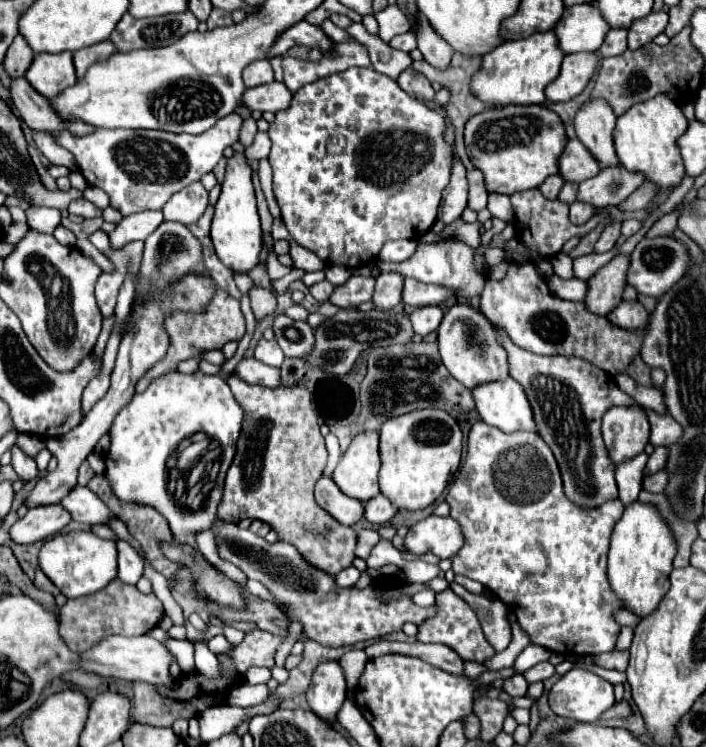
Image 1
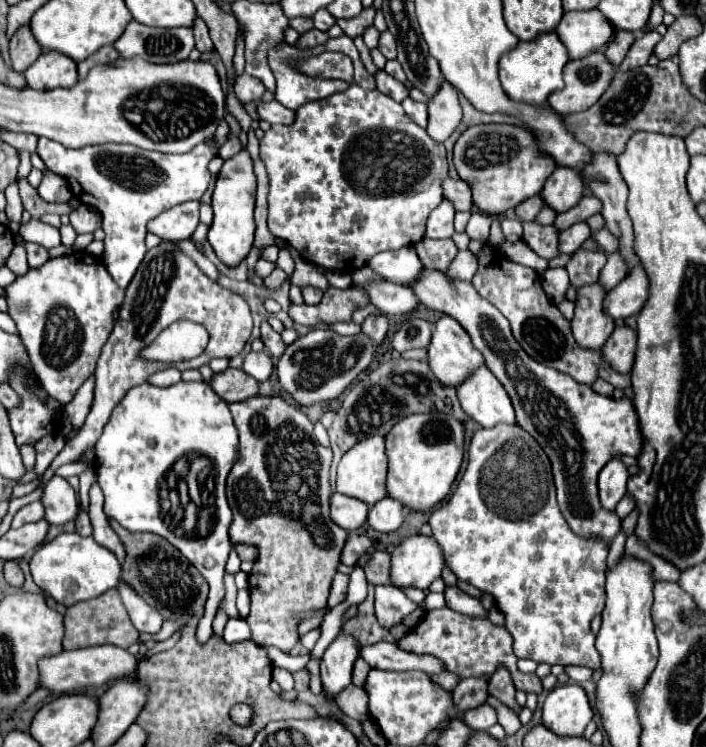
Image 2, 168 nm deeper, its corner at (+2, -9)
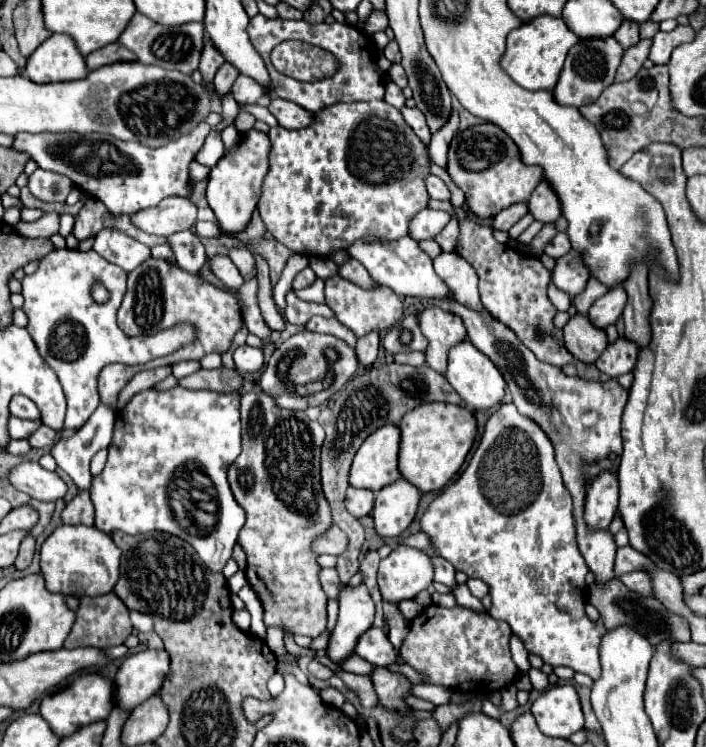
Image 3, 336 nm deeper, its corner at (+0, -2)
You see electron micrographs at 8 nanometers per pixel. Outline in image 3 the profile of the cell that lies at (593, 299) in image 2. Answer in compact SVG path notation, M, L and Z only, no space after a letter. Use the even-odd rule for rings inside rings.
M577 313L567 321L563 327L565 333L565 347L585 363L595 363L601 351L607 347L607 333L605 329L595 327L587 315Z

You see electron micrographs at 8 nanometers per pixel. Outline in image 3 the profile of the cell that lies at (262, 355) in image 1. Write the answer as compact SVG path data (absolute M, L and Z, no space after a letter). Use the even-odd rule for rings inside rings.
M249 345L239 347L233 353L233 359L235 359L235 367L241 373L255 373L255 371L261 371L263 365L265 365L263 349L255 349L255 347L249 347Z

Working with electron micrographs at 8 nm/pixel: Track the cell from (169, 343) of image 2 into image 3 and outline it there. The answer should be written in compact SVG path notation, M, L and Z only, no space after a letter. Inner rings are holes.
M53 249L41 259L39 269L23 281L23 311L29 319L27 331L35 341L39 355L59 377L67 400L63 429L78 429L99 407L97 375L109 363L147 363L155 357L175 353L195 341L195 325L177 323L149 337L125 335L117 321L117 309L125 297L127 273L113 263L107 263L99 253L79 249ZM93 283L109 289L109 299L97 303L91 295Z

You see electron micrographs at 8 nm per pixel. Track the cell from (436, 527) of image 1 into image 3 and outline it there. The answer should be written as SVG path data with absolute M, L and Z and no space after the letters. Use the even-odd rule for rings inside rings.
M397 545L387 559L379 563L379 587L385 601L399 603L413 599L433 583L431 557L415 547Z

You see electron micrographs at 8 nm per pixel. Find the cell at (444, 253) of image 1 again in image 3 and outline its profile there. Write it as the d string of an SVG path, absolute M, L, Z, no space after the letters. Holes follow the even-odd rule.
M445 299L445 305L451 313L459 315L467 327L469 341L501 371L505 377L507 389L511 391L517 411L533 419L551 439L557 455L557 465L563 475L563 483L573 497L573 517L577 531L577 545L585 557L589 569L597 575L597 583L613 579L613 561L615 561L615 539L609 531L595 531L587 527L583 519L583 503L587 495L587 473L585 467L607 459L611 453L621 455L621 417L627 405L627 389L623 389L617 379L607 383L585 381L579 377L565 375L559 367L539 361L515 335L511 327L501 323L497 317L489 315L485 309L471 309L455 299Z

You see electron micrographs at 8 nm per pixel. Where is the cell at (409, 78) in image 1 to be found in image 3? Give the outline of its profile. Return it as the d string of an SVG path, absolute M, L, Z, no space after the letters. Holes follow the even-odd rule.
M403 107L401 109L405 121L413 127L413 131L423 139L423 143L429 143L429 137L431 137L431 131L427 127L427 121L425 121L425 115L417 109L417 107Z

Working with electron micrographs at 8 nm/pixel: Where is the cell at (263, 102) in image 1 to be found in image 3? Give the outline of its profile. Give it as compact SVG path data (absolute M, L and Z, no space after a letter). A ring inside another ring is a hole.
M271 99L267 109L277 117L279 125L283 125L285 129L301 129L301 127L307 127L313 119L313 113L311 111L305 111L303 107L299 107L297 103L289 103L285 99Z

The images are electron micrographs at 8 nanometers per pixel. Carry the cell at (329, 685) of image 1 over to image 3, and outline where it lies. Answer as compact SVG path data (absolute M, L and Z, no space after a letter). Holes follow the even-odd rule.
M365 585L345 587L339 593L339 619L327 645L327 657L333 663L343 663L355 653L359 637L371 627L375 605Z

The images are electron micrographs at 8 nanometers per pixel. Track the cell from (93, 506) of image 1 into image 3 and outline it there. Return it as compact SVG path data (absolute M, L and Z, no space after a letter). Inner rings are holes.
M23 461L21 465L13 467L9 473L9 481L15 489L31 495L31 499L37 501L59 501L67 495L65 481L53 473L43 469L39 463Z

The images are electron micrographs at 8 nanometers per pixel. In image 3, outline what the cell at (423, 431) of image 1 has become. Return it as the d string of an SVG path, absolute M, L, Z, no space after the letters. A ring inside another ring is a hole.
M423 403L411 409L401 419L401 443L399 443L399 473L421 493L443 489L449 479L461 469L475 433L477 421L473 413L459 405L449 403Z

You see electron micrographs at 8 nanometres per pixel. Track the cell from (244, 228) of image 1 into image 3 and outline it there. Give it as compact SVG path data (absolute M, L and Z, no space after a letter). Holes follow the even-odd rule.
M251 129L235 147L227 149L227 153L211 169L209 185L207 185L207 201L223 233L239 233L249 225L261 195L261 185L263 185L267 167L269 167L267 163L269 147L271 147L269 137L257 129Z

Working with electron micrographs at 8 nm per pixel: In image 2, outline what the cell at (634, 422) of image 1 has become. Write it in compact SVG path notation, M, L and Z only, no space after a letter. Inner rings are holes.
M613 458L601 472L599 472L599 500L601 506L609 512L615 510L619 500L627 492L627 466L621 464L617 458Z

